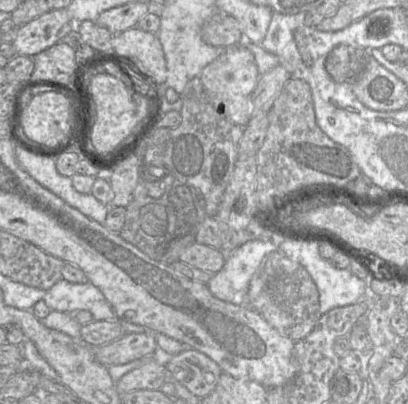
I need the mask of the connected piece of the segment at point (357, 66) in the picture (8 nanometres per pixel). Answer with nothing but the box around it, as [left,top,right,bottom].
[326,45,370,83]

